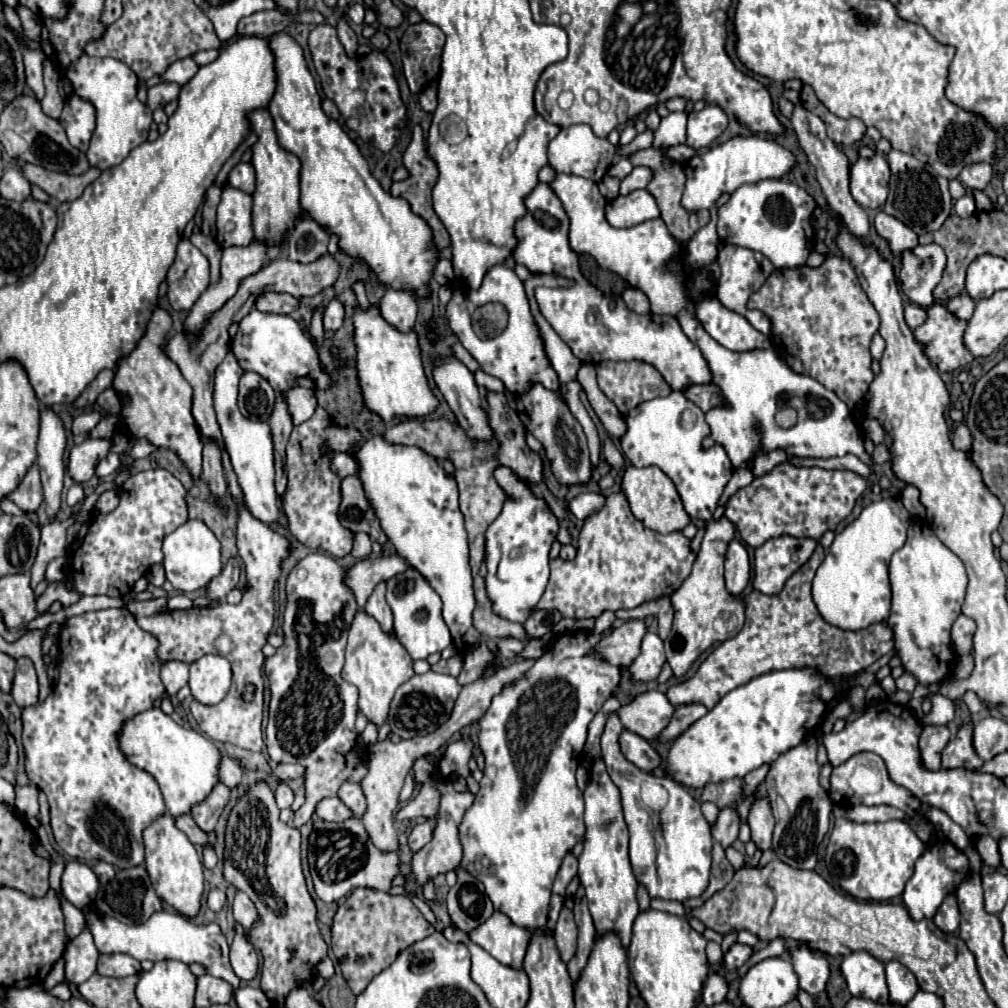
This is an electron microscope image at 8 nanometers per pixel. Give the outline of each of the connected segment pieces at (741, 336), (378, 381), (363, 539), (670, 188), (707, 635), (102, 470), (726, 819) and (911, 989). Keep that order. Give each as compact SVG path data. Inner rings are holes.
M708 298L696 304L696 318L702 322L706 332L724 348L734 352L766 350L770 338L750 326L746 318L724 308L716 298Z
M378 306L354 314L354 340L358 348L358 376L364 392L366 406L384 420L394 416L424 416L436 410L438 400L432 394L428 380L424 376L418 338L414 332L398 332L382 316Z
M358 532L354 538L354 548L352 548L352 556L354 558L366 558L372 552L372 544L370 538L364 532Z
M656 148L638 150L636 154L630 156L630 160L632 160L632 164L640 164L640 166L652 168L654 178L652 178L652 182L648 184L646 190L656 198L660 216L662 216L662 220L666 222L670 234L676 238L676 242L680 242L680 244L688 242L688 238L692 238L692 234L696 234L696 230L698 230L702 224L706 224L710 216L708 216L708 212L702 212L702 210L700 210L700 212L688 212L686 208L682 208L680 200L682 200L682 190L684 190L684 182L686 182L686 176L684 176L682 168L680 168L678 164L666 162L666 156L664 156L660 150L656 150Z
M724 516L720 520L708 522L700 552L694 560L690 576L670 596L672 606L674 606L674 624L672 624L672 632L664 640L664 646L666 646L666 660L672 666L674 676L684 676L688 672L688 668L692 666L692 662L704 650L708 650L716 640L732 638L744 626L744 604L738 596L728 594L726 586L724 586L724 554L726 554L728 542L732 542L734 534L736 534L736 526L732 526L732 522L728 522L728 518L724 518ZM718 616L730 616L730 620L732 620L732 624L728 622L728 626L724 626L726 630L722 634L716 632L716 628L714 628L714 620Z
M110 452L110 454L108 454L104 460L100 460L100 464L96 466L96 476L98 476L98 478L106 478L106 476L114 474L118 468L120 468L120 456L114 454L114 452Z
M732 806L722 808L716 822L712 824L712 838L720 842L724 848L728 848L738 838L738 828L740 828L740 816L736 808Z
M896 960L886 964L886 980L888 980L888 988L890 988L890 1002L906 1004L918 992L918 982L916 982L914 974Z

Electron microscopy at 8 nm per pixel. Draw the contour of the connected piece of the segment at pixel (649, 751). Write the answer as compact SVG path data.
M624 730L620 734L620 750L626 756L626 760L630 760L640 770L650 772L660 764L660 756L652 748L652 744L648 740L640 738L638 734L632 734L630 730Z

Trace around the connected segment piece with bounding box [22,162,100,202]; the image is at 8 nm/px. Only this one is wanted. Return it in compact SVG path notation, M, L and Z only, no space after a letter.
M26 162L22 166L22 174L28 178L30 184L42 186L42 190L48 196L56 198L58 202L68 202L68 200L76 200L84 192L84 188L100 176L100 170L92 168L92 172L86 172L82 176L68 176L68 174L50 172L42 166Z

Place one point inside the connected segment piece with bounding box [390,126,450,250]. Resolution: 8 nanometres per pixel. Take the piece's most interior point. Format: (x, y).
(417, 188)

